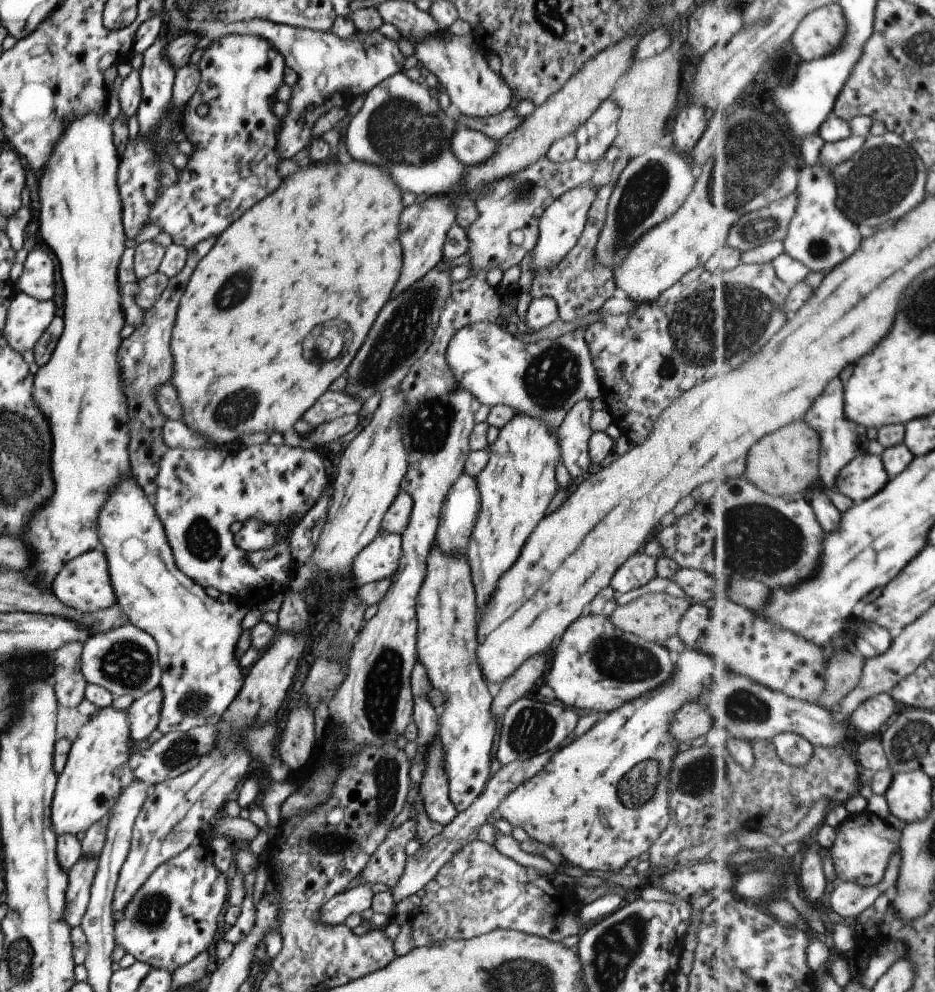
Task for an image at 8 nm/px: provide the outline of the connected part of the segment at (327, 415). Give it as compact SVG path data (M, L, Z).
M330 391L322 394L318 401L302 416L308 424L315 428L347 415L358 415L363 401L354 399L347 393Z

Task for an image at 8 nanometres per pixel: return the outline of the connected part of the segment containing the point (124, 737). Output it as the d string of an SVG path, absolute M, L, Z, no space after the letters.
M108 706L90 718L73 741L65 768L57 776L51 803L52 828L57 835L86 832L94 822L108 814L119 794L136 779L127 764L132 751L124 710Z

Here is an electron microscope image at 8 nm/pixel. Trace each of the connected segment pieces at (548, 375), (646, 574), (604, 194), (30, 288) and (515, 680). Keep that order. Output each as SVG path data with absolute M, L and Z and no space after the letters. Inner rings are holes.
M488 322L473 323L452 336L445 351L445 362L454 381L472 394L480 405L511 407L515 413L523 413L546 421L556 432L568 412L578 402L592 401L601 396L601 385L584 339L586 328L578 328L556 340L546 338L536 343L528 343L506 332L505 326Z
M642 552L635 553L614 574L609 587L618 594L638 589L656 577L657 558Z
M602 186L600 191L596 192L594 203L588 212L577 246L574 246L572 251L559 264L539 271L534 275L532 288L530 288L533 299L544 296L554 298L554 301L557 303L559 317L562 321L576 321L592 312L597 312L613 296L616 290L613 272L595 261L596 246L599 242L601 229L604 226L604 219L614 186Z
M35 248L27 253L22 276L14 282L20 292L40 301L52 301L55 296L54 262L47 252Z
M536 656L532 662L526 662L524 668L520 668L504 686L500 686L494 704L492 704L492 714L502 716L504 710L518 698L526 696L526 692L536 684L536 680L548 670L546 656Z

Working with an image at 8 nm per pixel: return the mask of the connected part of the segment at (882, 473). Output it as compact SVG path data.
M864 453L844 468L837 490L860 504L880 494L890 481L891 474L883 456Z

